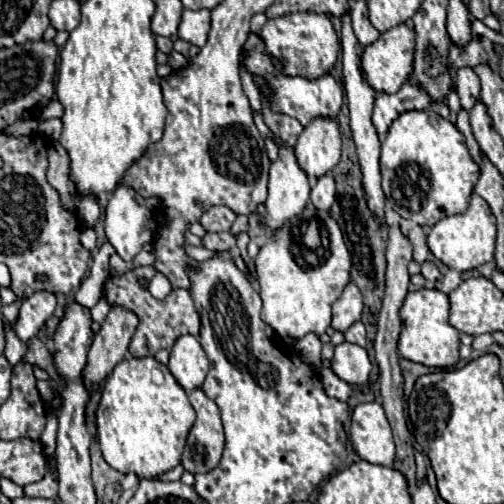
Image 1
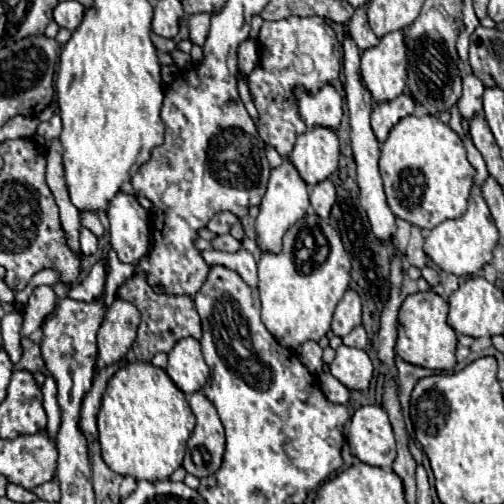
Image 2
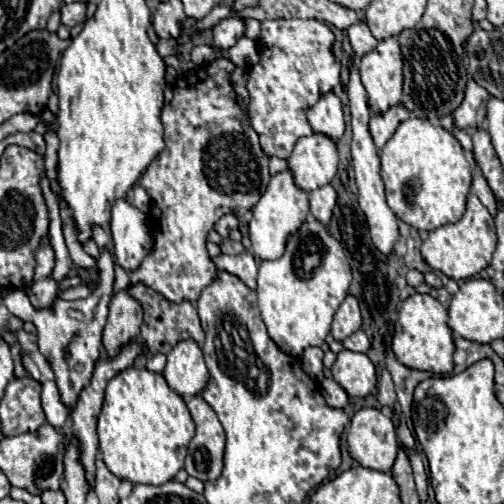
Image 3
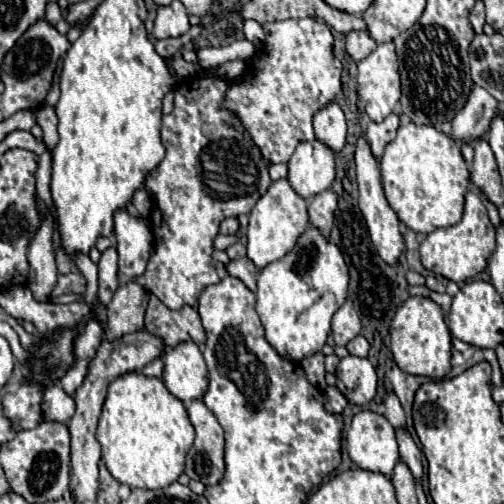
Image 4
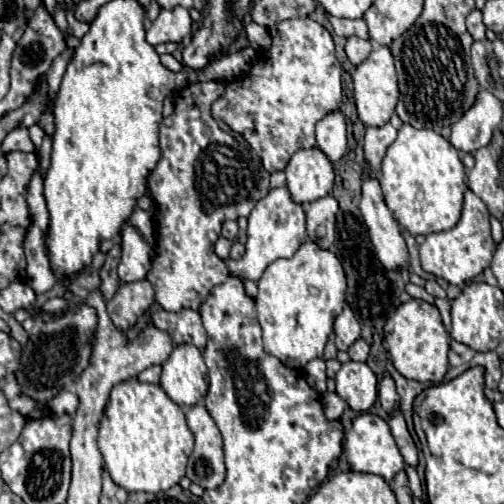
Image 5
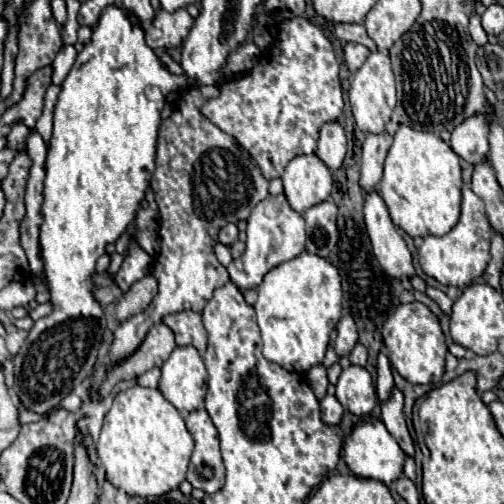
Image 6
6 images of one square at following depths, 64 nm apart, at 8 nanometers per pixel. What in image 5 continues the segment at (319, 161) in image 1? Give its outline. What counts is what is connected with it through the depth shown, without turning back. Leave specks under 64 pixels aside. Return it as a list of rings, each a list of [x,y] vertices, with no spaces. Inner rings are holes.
[[[320,148],[298,150],[286,166],[286,184],[298,204],[330,194],[334,184],[332,162]]]

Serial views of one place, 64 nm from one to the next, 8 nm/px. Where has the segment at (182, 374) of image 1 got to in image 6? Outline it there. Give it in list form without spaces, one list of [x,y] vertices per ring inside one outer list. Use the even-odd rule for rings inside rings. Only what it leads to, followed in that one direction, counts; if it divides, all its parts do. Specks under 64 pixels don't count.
[[[176,346],[162,366],[158,390],[180,412],[192,412],[204,404],[206,366],[192,346]]]

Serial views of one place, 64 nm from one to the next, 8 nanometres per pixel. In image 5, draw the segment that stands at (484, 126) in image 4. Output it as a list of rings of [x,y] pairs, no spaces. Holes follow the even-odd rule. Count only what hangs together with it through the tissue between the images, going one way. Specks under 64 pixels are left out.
[[[480,90],[476,102],[464,112],[464,116],[452,124],[450,142],[464,152],[476,152],[488,146],[494,130],[502,120],[502,102],[488,90]]]

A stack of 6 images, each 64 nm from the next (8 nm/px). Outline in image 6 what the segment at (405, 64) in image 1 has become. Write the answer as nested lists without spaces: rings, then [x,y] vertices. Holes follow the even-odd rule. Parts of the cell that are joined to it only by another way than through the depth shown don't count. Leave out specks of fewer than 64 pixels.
[[[382,50],[372,52],[368,60],[354,72],[352,86],[350,86],[350,104],[352,114],[356,120],[356,126],[362,132],[384,132],[390,114],[396,106],[396,86],[394,86],[394,74],[390,66],[390,56]]]

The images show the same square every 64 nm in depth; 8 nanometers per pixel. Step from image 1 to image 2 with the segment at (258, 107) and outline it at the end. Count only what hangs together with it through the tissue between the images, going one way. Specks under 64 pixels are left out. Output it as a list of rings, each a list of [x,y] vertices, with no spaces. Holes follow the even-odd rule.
[[[244,40],[244,44],[240,44],[238,48],[238,68],[242,78],[248,78],[250,72],[254,70],[258,60],[258,46],[254,40]]]

